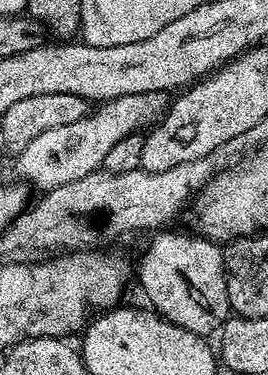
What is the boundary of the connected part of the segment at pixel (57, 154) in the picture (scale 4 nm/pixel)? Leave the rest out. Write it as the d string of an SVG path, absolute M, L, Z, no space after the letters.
M166 90L121 96L96 105L74 124L49 128L49 132L41 132L41 136L25 144L18 154L19 174L24 178L20 179L28 187L36 186L36 191L46 192L61 184L73 184L73 180L81 180L81 176L94 174L102 167L106 154L116 146L117 140L125 140L125 136L146 131L166 114L168 105L169 94Z

